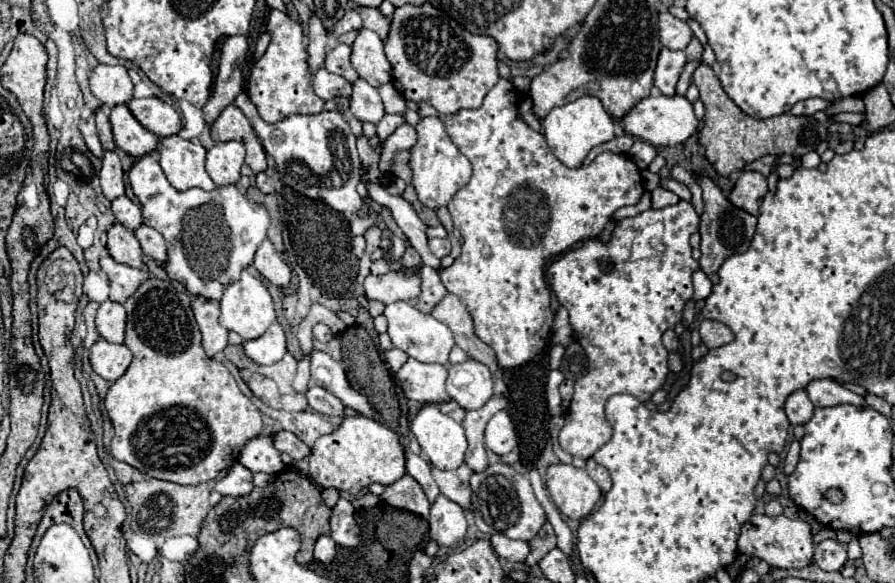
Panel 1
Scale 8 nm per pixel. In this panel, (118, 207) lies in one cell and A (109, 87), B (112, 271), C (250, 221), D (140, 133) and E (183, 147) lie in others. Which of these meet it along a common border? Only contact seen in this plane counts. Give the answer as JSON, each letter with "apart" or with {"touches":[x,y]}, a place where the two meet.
{"A":"apart","B":"apart","C":{"touches":[141,214]},"D":"apart","E":"apart"}

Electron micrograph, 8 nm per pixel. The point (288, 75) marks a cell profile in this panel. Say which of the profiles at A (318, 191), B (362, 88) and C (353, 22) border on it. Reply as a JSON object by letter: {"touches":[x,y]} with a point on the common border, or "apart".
{"A":{"touches":[278,120]},"B":"apart","C":"apart"}

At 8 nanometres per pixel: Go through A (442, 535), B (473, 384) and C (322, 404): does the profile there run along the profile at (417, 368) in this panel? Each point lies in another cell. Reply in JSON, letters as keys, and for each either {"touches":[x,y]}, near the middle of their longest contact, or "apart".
{"A":"apart","B":{"touches":[444,383]},"C":"apart"}

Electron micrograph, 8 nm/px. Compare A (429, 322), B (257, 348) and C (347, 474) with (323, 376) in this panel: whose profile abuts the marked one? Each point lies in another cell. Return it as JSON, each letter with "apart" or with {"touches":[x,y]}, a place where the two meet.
{"A":"apart","B":"apart","C":{"touches":[368,416]}}

